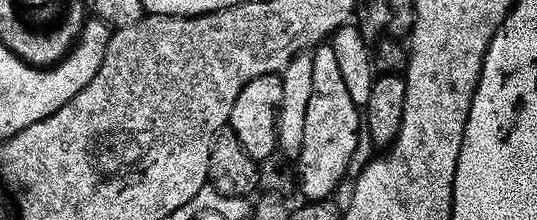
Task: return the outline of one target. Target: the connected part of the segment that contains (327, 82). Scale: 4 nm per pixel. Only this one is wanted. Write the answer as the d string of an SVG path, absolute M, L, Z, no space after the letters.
M324 43L313 53L313 99L309 99L309 115L305 118L305 147L297 159L297 189L307 196L308 202L332 200L339 184L348 180L360 124L361 109L345 87L334 47Z

